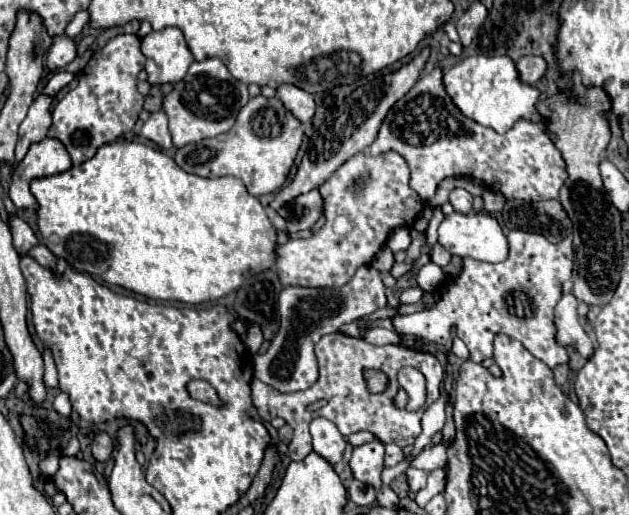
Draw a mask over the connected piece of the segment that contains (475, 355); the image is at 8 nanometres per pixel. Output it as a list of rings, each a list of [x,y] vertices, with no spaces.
[[[520,228],[511,230],[507,237],[511,245],[507,261],[483,263],[471,257],[463,259],[461,275],[441,287],[441,299],[429,309],[393,317],[395,331],[444,345],[450,338],[451,327],[457,327],[457,335],[463,339],[475,363],[489,359],[493,337],[505,333],[521,341],[525,349],[549,367],[567,363],[567,349],[557,343],[553,309],[563,295],[563,281],[571,279],[573,273],[573,243],[569,237],[561,243],[551,243],[541,233]]]

